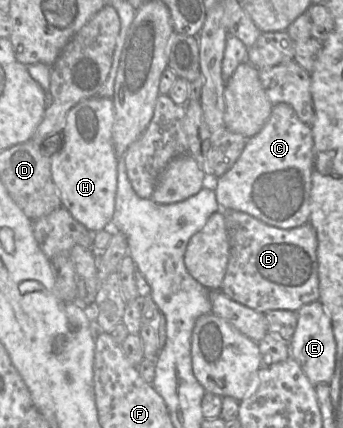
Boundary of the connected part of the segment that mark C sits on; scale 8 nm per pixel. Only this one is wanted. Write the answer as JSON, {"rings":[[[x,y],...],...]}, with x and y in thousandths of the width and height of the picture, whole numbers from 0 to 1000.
{"rings":[[[834,241],[796,245],[787,273],[743,318],[720,325],[685,383],[644,414],[606,416],[644,488],[720,498],[819,535],[901,519],[913,400],[913,313]]]}

